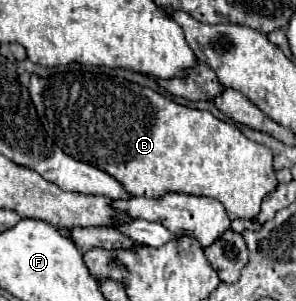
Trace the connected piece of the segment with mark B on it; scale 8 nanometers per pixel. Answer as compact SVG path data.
M58 72L52 78L30 78L30 98L46 134L68 156L88 162L114 176L132 196L162 198L168 192L216 198L228 212L230 220L254 220L262 206L262 198L278 186L272 166L274 154L268 146L248 140L236 124L222 122L210 112L192 110L172 102L170 98L128 82L106 72Z

